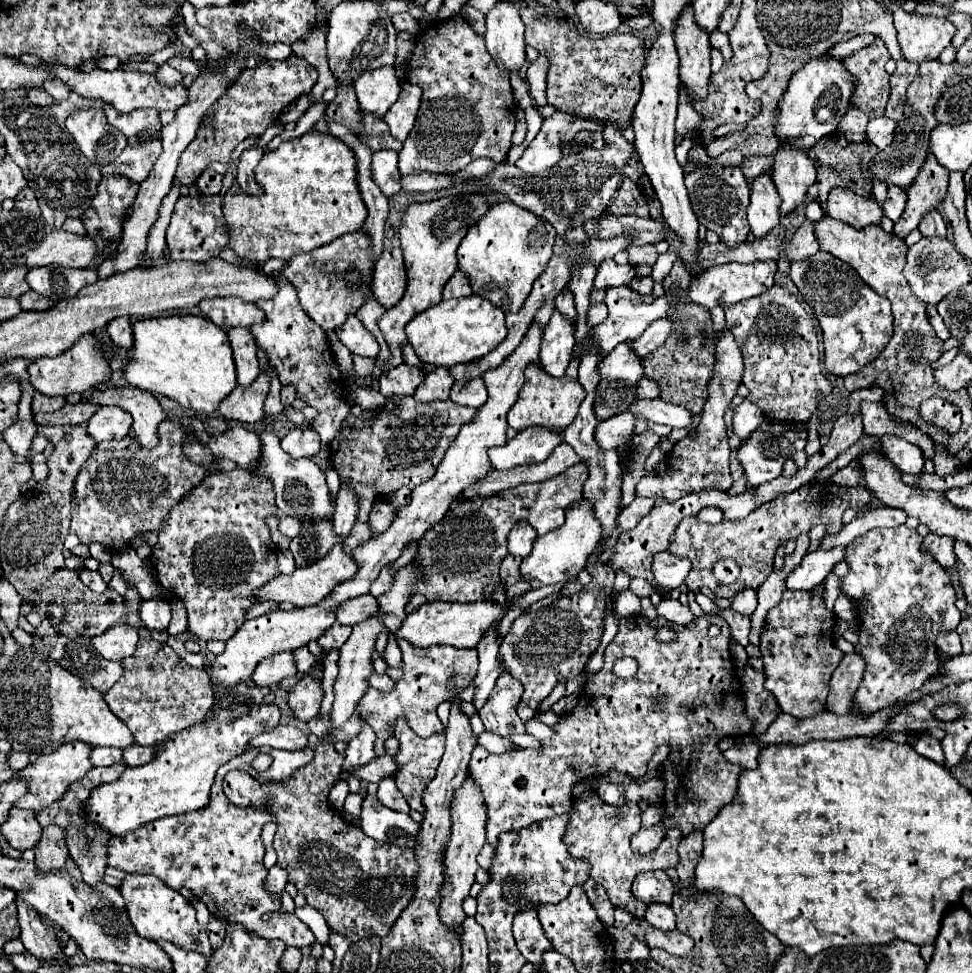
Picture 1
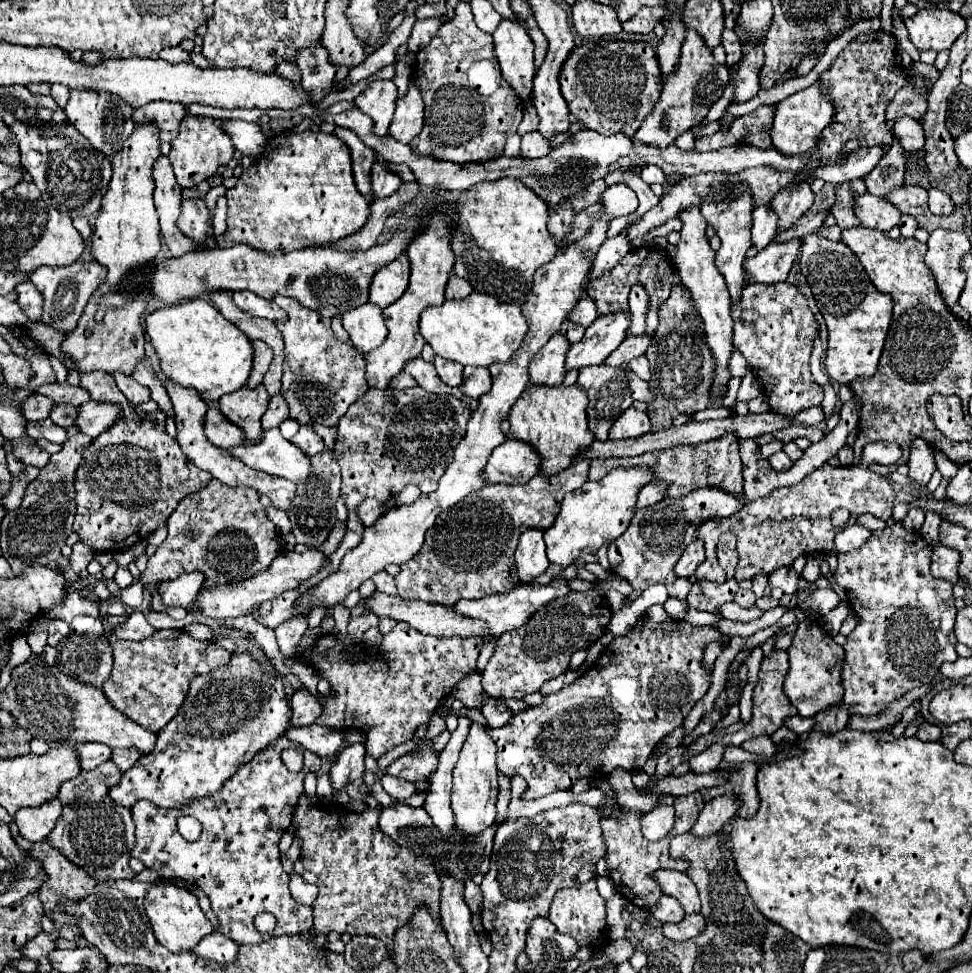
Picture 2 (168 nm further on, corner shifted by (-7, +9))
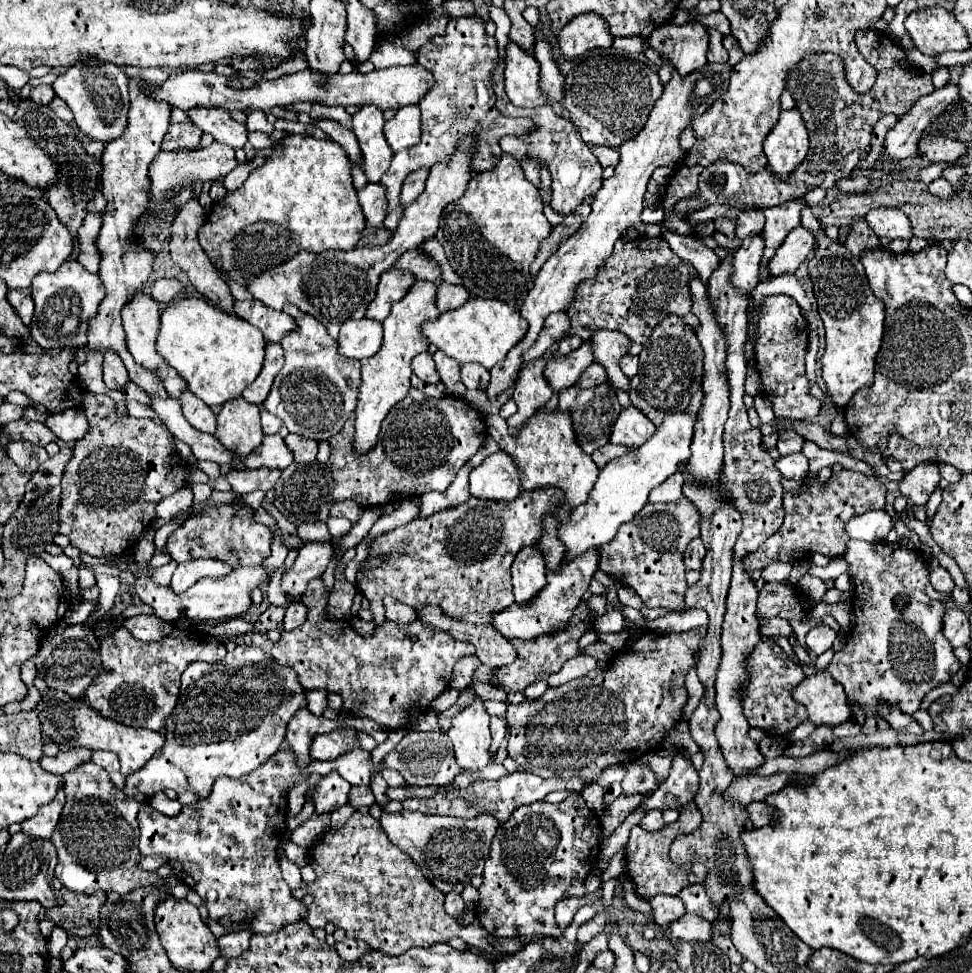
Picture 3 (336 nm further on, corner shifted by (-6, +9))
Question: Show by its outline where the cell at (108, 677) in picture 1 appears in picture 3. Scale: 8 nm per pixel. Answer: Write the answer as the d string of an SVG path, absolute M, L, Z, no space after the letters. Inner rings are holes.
M66 626L62 634L52 634L42 642L42 650L36 656L36 668L48 688L64 690L70 696L82 698L86 688L98 678L102 672L102 660L98 650L96 634L90 626Z

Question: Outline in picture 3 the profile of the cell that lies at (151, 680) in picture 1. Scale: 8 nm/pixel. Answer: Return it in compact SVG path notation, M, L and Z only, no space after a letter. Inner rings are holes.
M118 628L112 636L106 636L100 642L100 656L102 672L86 690L84 700L114 722L160 732L176 706L180 676L186 666L198 660L218 662L226 656L226 646L200 630L168 634L160 642L140 642L124 628Z

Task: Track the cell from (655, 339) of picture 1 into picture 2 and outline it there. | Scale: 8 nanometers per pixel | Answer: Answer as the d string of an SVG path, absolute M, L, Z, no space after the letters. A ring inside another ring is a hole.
M641 334L641 336L629 336L629 338L625 338L621 344L619 344L619 348L615 350L615 352L611 352L611 356L607 356L607 360L605 360L605 366L621 366L621 364L627 364L629 360L633 360L635 356L641 356L641 354L645 354L645 350L647 350L647 346L651 344L651 336L647 336L647 334Z

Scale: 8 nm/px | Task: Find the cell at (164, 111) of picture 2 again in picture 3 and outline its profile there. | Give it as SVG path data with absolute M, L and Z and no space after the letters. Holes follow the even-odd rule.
M172 108L170 116L170 128L161 144L161 150L172 151L174 148L198 148L202 130L192 124L182 110Z

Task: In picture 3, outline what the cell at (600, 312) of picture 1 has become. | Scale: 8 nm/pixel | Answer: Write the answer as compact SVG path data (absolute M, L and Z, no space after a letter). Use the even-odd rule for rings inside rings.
M554 312L546 318L546 324L536 340L536 344L526 352L524 360L534 360L540 358L554 342L558 342L562 336L566 336L570 332L570 316L568 312Z

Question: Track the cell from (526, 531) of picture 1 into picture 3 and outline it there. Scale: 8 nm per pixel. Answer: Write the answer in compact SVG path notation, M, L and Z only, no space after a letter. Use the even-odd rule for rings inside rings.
M536 546L522 548L512 562L512 586L518 604L530 602L546 586L546 562Z

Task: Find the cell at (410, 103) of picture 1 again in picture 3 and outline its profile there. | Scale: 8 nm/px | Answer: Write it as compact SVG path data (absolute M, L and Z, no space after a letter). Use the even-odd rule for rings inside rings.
M418 104L402 106L384 126L384 136L394 152L410 148L420 140L420 108Z

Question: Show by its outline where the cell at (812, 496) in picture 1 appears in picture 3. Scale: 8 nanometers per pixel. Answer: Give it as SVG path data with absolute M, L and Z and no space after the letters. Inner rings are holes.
M842 470L830 476L826 484L820 484L818 478L810 478L808 484L798 492L784 492L784 524L782 528L772 534L770 548L768 544L760 546L756 552L744 556L742 566L748 574L754 570L766 568L770 562L796 562L798 558L810 558L812 554L820 552L828 558L838 558L846 552L848 536L844 532L848 520L856 514L864 514L870 510L880 510L886 504L886 486L874 478L864 476L860 472Z

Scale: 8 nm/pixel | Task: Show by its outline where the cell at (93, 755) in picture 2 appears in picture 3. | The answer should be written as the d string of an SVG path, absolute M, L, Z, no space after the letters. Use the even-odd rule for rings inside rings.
M78 746L78 748L70 748L70 750L60 750L54 758L44 756L40 760L40 764L44 770L48 770L52 774L66 774L66 772L74 770L76 766L80 766L82 762L86 764L90 760L92 760L92 750Z

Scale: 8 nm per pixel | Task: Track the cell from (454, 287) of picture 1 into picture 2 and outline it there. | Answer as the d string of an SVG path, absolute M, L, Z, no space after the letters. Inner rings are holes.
M455 274L449 276L449 282L447 282L447 290L445 290L445 298L447 300L461 300L461 298L467 298L469 294L473 292L471 284L467 284L467 280L463 278L457 278Z

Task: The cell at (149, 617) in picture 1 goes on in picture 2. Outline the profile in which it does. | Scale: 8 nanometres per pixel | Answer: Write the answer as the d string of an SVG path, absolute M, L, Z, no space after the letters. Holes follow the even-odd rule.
M187 572L175 580L161 582L159 592L167 606L187 606L189 602L195 600L201 586L203 586L203 574Z

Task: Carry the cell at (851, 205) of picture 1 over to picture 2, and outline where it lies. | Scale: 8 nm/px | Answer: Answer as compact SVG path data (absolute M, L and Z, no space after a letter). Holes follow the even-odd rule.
M863 194L857 198L855 214L865 228L881 232L889 232L891 228L895 228L901 218L901 212L893 204L889 204L885 198L877 198L871 194Z

